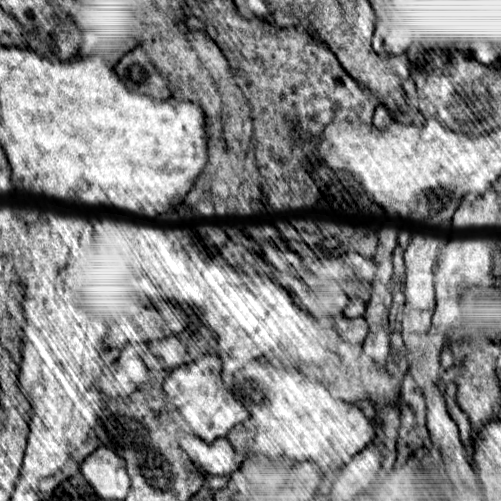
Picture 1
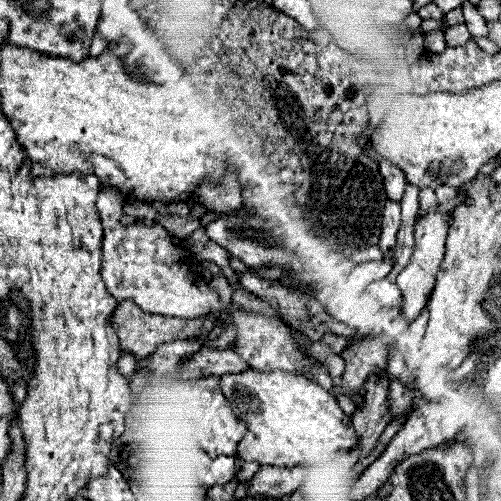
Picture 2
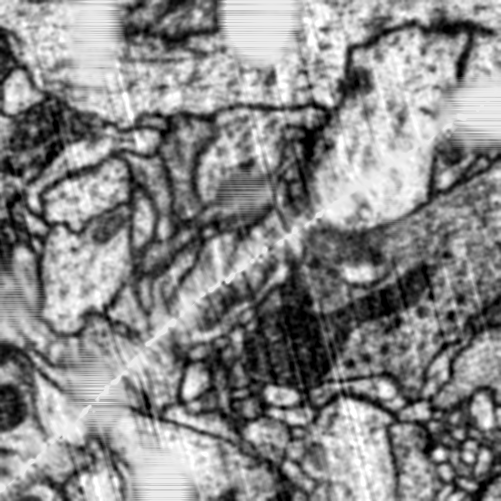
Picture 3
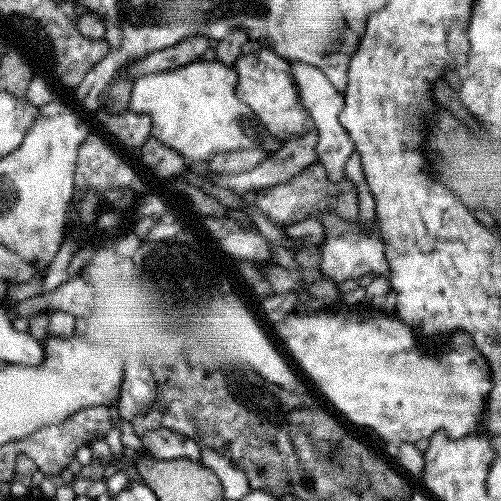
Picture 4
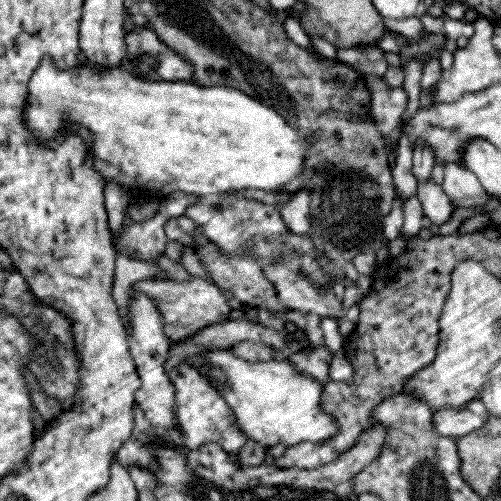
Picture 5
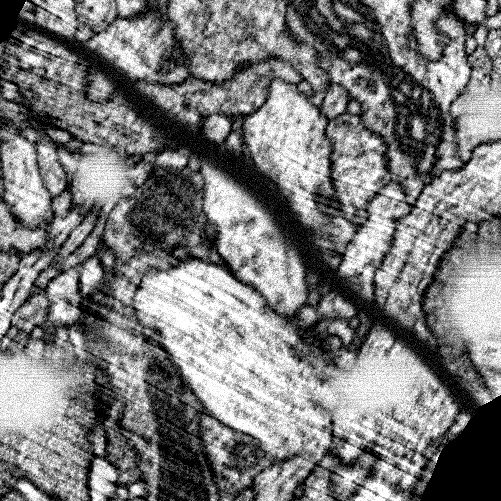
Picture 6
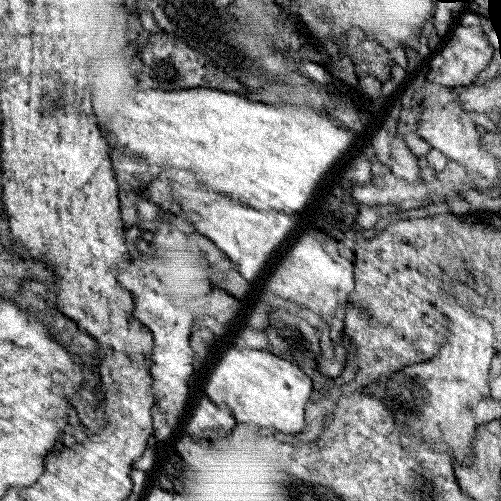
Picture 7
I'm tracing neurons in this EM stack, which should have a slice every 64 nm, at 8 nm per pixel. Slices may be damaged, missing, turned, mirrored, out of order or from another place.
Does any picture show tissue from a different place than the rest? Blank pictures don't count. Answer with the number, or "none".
none

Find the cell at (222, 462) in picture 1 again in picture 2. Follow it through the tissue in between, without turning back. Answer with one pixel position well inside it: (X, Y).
(216, 471)

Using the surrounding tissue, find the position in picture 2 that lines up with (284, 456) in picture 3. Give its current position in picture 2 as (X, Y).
(453, 200)

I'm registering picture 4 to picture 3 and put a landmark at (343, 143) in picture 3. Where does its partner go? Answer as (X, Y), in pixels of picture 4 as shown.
(369, 337)

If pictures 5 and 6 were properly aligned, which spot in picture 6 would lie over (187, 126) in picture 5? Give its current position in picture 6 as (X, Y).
(248, 377)

